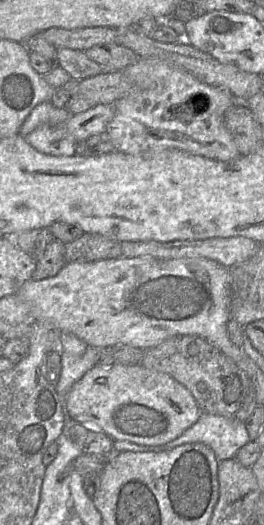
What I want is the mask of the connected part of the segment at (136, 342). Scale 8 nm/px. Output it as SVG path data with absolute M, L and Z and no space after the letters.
M139 256L102 259L92 262L67 262L64 267L53 277L43 280L28 280L21 286L17 294L28 301L31 305L32 319L47 319L53 322L61 331L70 332L76 335L79 339L83 340L88 346L93 346L97 349L113 347L117 344L124 344L146 350L173 336L197 335L206 339L223 354L230 356L235 361L238 361L241 356L245 354L244 351L239 349L238 346L230 341L227 333L227 323L231 318L231 285L229 270L217 261L205 257L158 259L152 256Z

